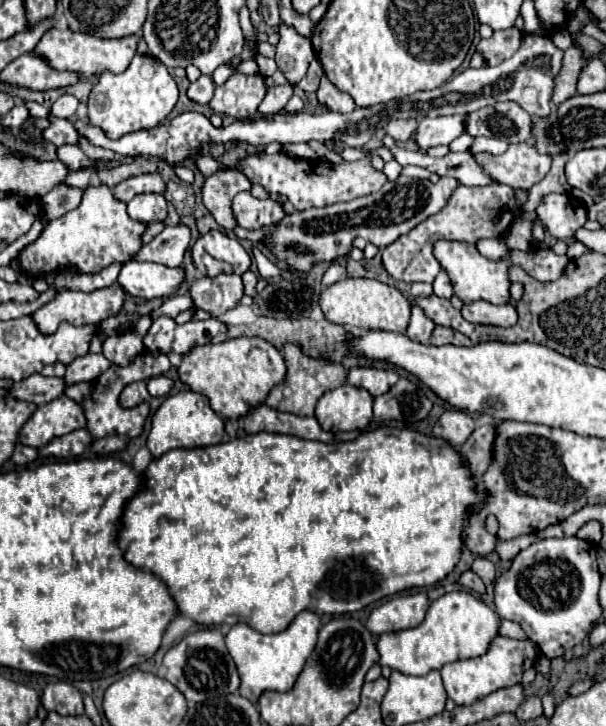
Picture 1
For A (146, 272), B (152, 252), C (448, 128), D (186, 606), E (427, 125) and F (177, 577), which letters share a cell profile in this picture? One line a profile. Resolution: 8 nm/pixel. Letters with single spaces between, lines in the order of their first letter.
A
B
C E
D F

